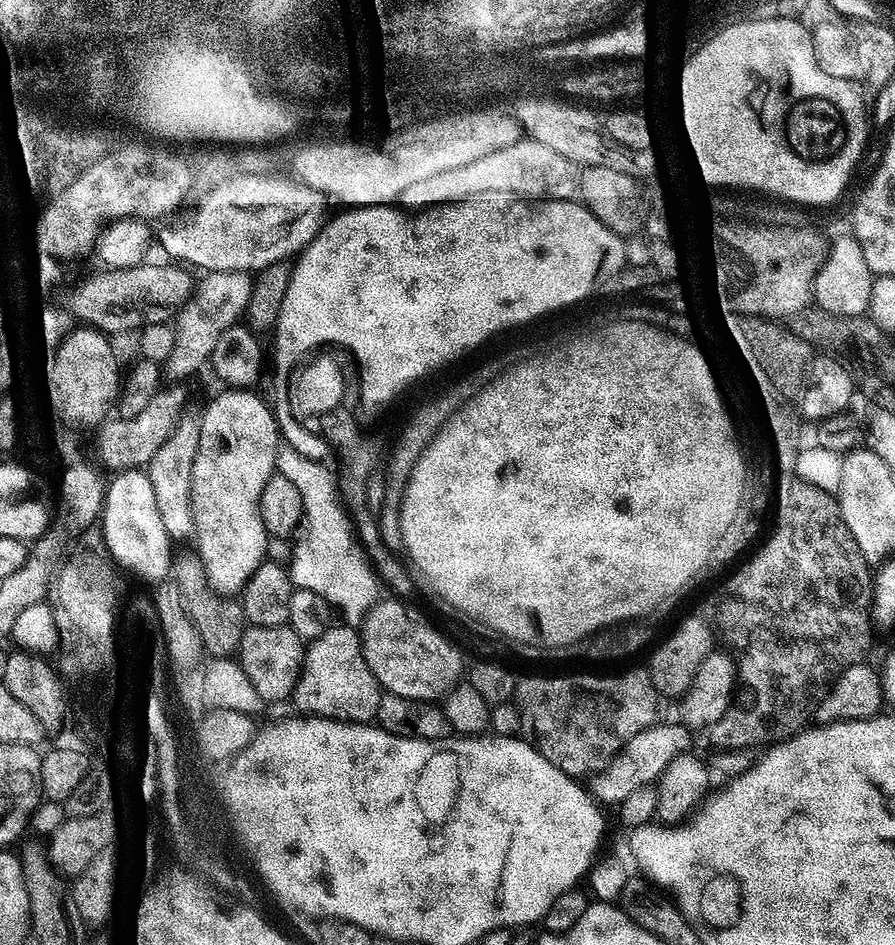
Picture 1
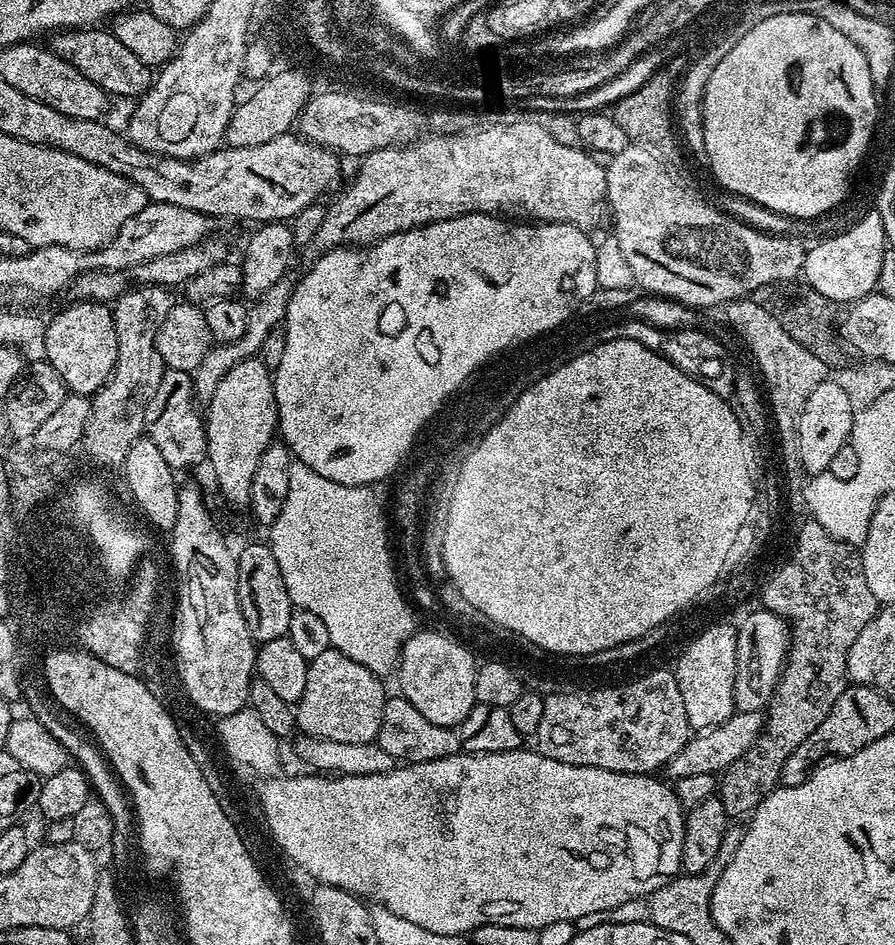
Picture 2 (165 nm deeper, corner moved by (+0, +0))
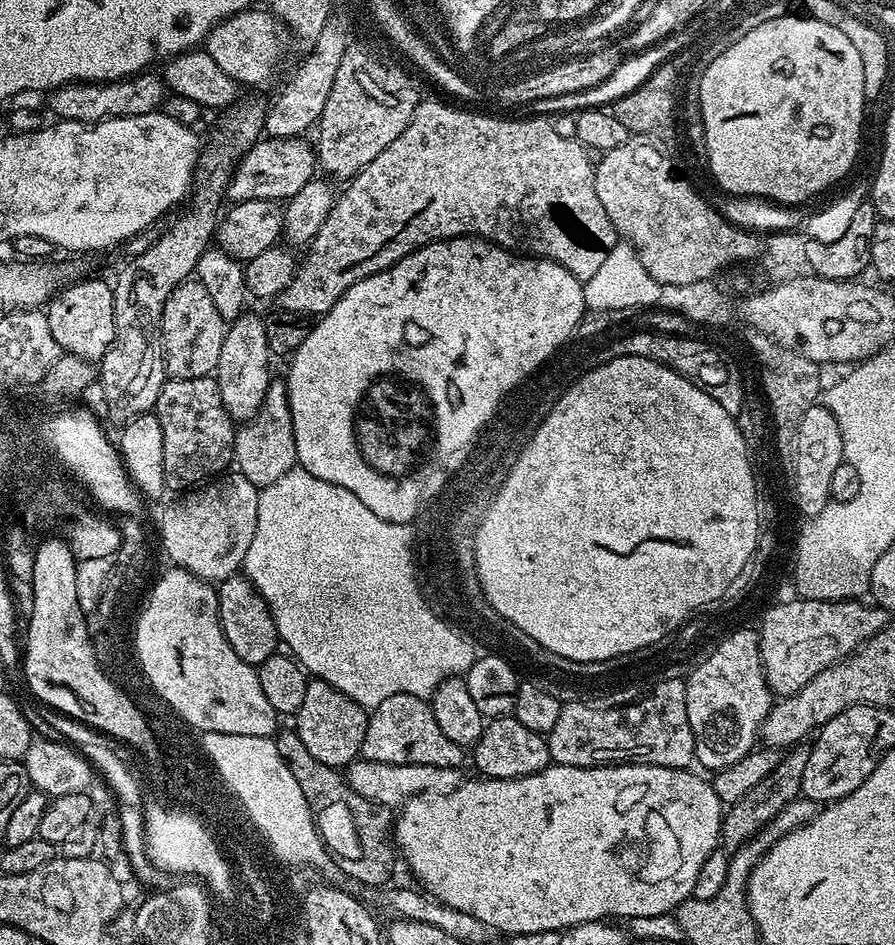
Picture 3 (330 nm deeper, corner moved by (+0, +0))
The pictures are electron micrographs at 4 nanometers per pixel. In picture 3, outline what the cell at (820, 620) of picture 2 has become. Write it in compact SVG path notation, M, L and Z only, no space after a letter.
M801 742L785 751L780 757L778 766L754 786L754 790L746 793L742 799L727 805L724 820L720 824L720 844L723 851L731 854L739 850L743 844L748 843L749 838L756 832L761 832L769 822L776 817L778 810L790 802L794 802L800 796L802 786L802 773L806 771L806 762L810 758L810 747Z

